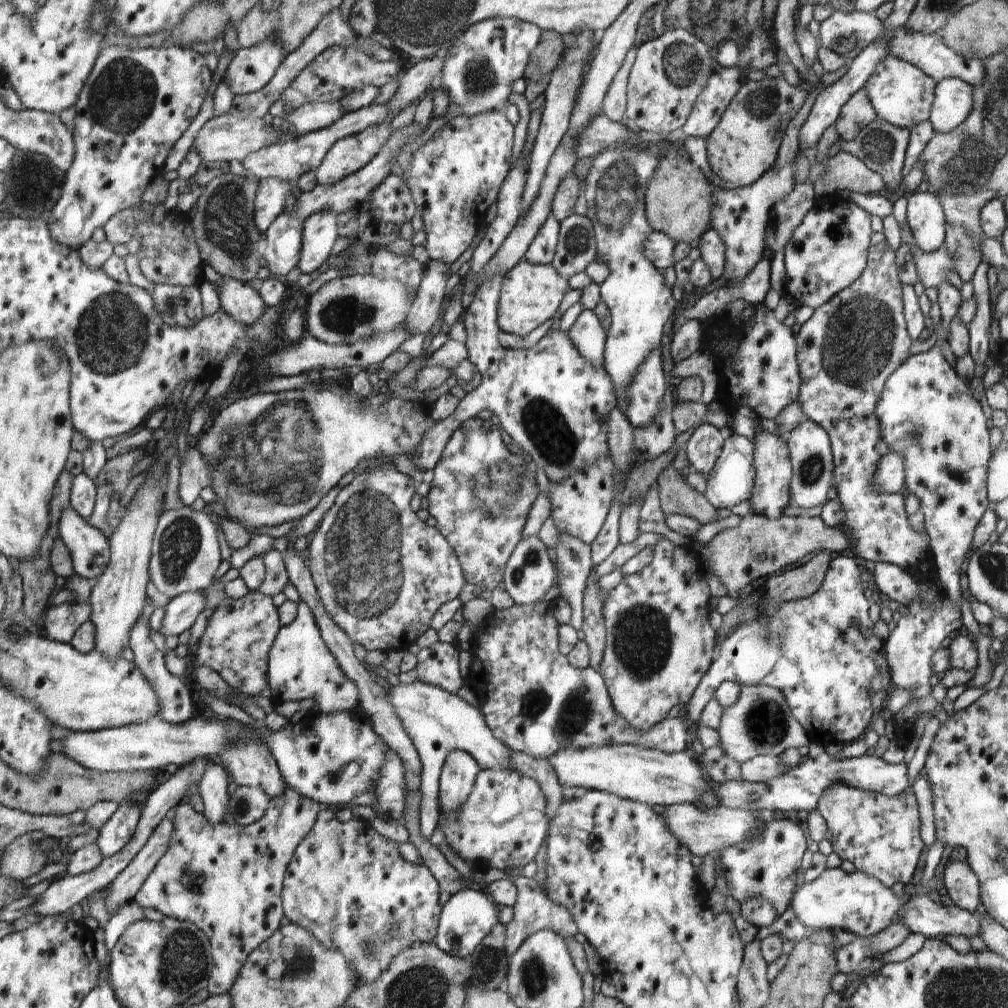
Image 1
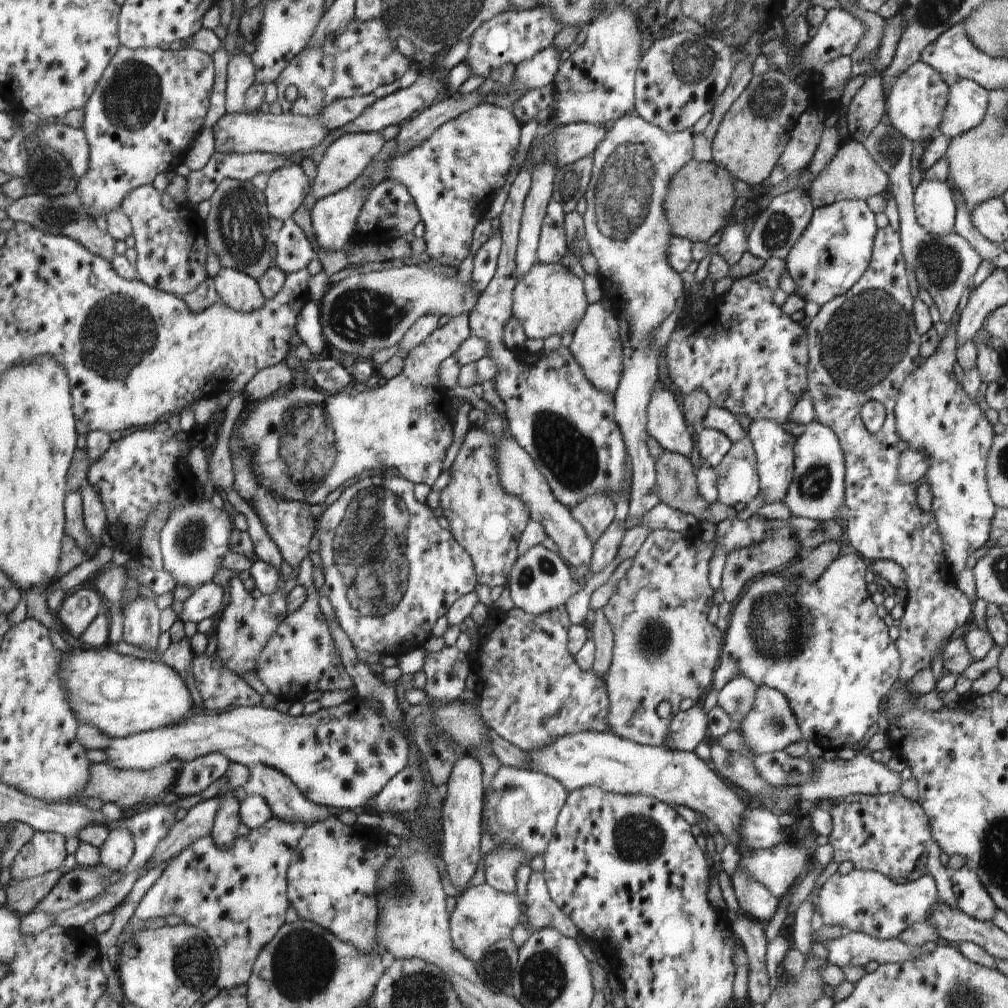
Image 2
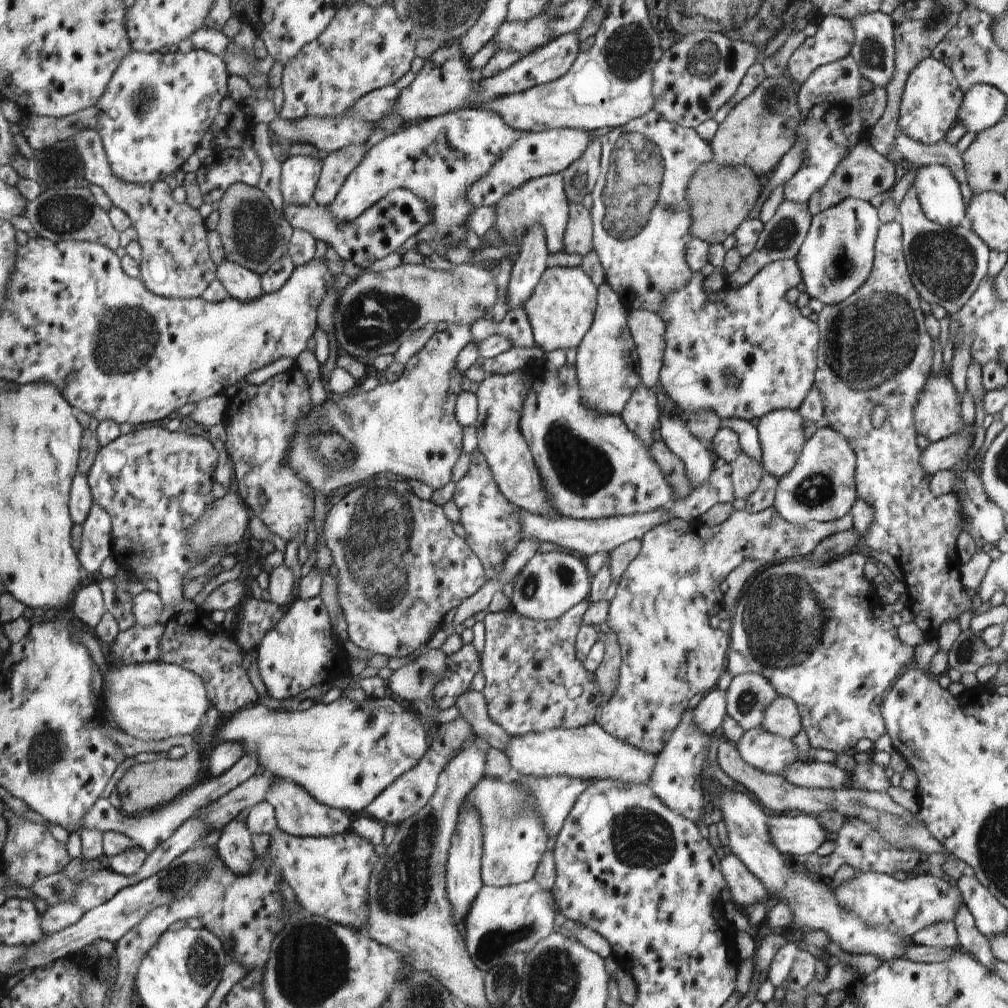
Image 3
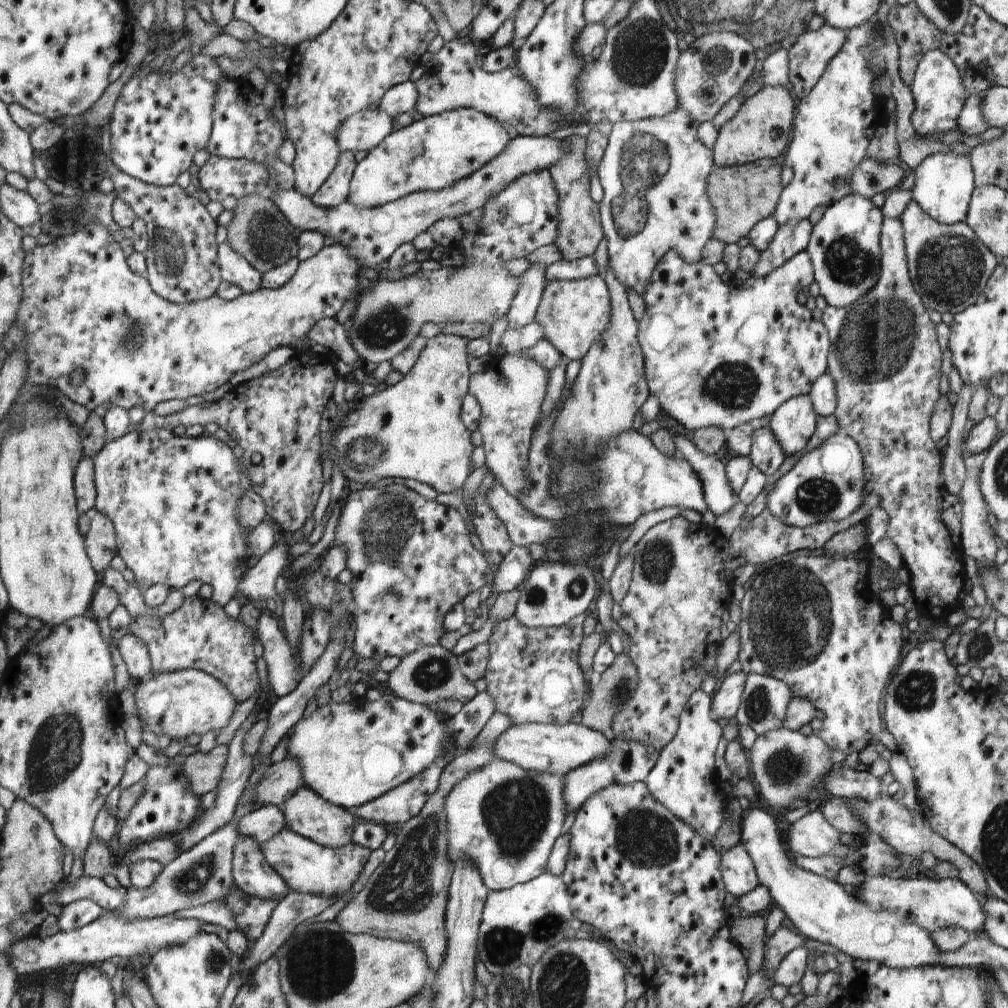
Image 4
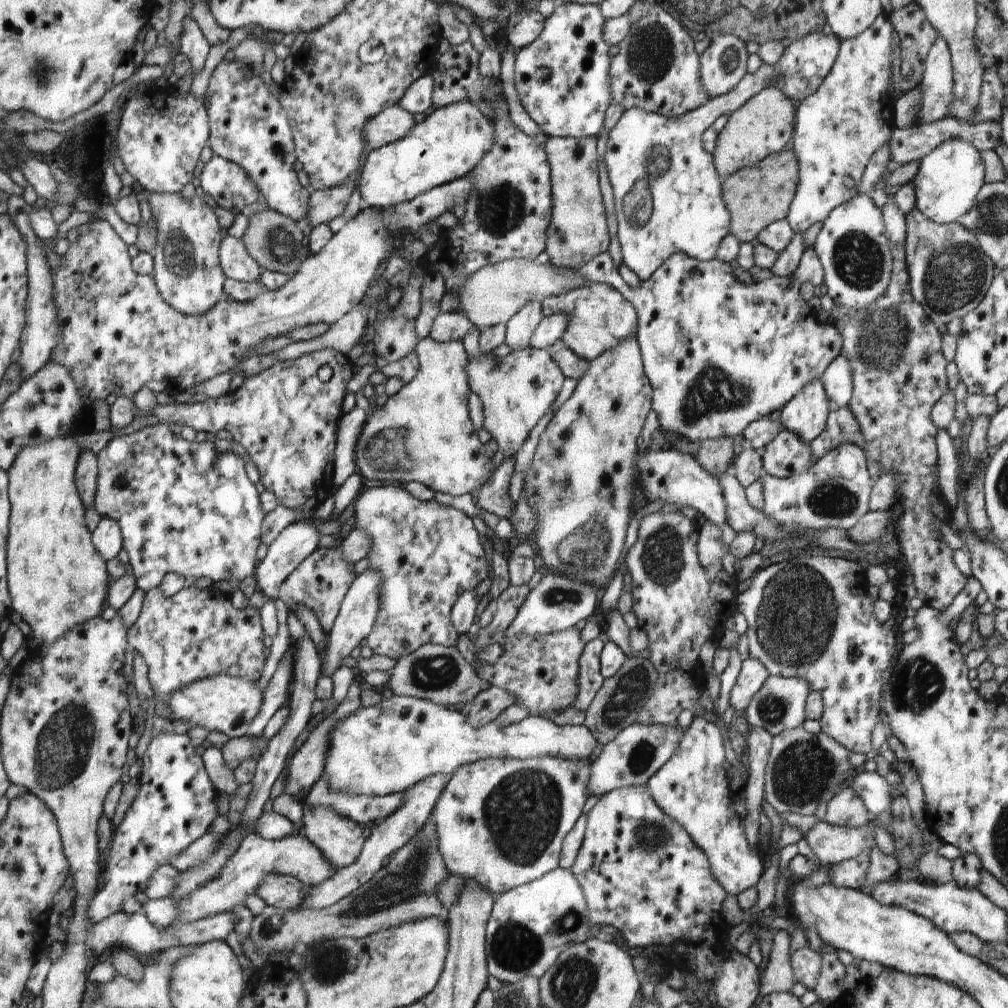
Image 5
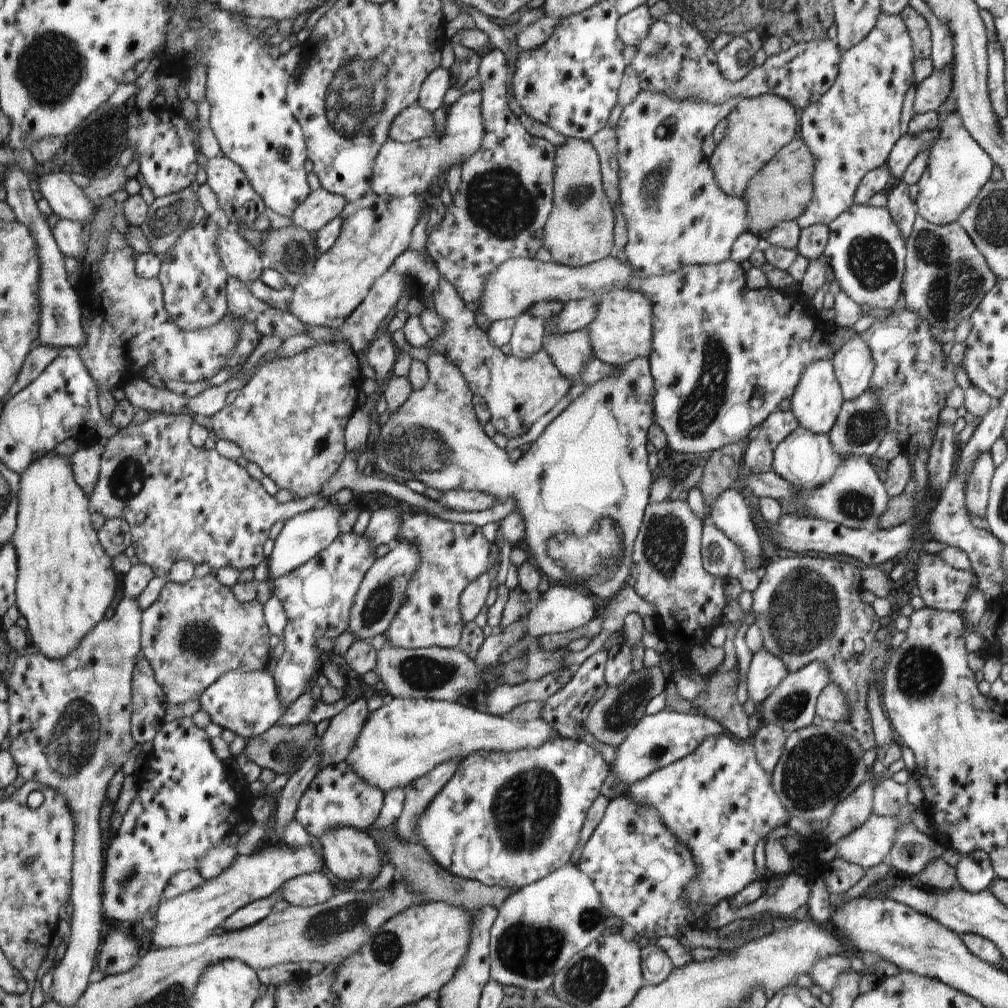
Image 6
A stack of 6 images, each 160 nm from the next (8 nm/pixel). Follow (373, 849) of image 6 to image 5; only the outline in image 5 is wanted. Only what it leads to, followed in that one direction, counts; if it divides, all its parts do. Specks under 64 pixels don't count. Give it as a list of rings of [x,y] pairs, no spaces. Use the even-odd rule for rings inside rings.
[[[304,803],[303,805],[302,822],[304,822],[304,828],[301,828],[301,830],[304,830],[304,837],[308,838],[322,852],[326,861],[337,868],[338,871],[354,864],[358,860],[358,856],[361,855],[366,842],[360,826],[350,818],[340,816],[334,808],[324,808],[324,806],[308,808]]]

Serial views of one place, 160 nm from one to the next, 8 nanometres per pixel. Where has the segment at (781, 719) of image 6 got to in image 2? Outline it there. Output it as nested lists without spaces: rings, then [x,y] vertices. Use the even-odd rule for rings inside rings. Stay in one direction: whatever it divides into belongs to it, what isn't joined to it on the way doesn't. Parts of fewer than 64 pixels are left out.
[[[738,676],[718,692],[717,706],[728,714],[733,724],[739,725],[748,716],[750,708],[754,706],[756,690],[758,686],[750,678]]]

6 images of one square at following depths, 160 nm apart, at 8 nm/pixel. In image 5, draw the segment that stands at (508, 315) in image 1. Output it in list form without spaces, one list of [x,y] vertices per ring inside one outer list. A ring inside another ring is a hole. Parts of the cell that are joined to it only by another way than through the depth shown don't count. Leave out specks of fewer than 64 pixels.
[[[586,283],[580,288],[574,288],[566,294],[550,296],[541,303],[543,317],[551,316],[556,312],[568,314],[568,326],[562,334],[564,345],[584,361],[596,360],[602,356],[602,352],[608,352],[628,340],[630,336],[636,336],[638,332],[638,310],[612,285],[605,283]]]

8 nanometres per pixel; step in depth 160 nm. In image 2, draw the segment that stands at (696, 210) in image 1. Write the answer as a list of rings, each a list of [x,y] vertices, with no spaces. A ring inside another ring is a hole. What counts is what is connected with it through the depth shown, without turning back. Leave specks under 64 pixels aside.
[[[695,159],[678,172],[674,184],[670,184],[670,196],[666,198],[666,216],[670,216],[673,237],[688,238],[692,243],[709,243],[708,238],[724,228],[730,208],[734,204],[735,187],[732,188],[732,172],[713,162]]]

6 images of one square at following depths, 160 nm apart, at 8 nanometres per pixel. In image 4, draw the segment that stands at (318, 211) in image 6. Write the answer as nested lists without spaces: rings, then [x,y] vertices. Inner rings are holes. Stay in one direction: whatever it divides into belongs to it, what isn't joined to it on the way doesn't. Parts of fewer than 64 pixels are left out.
[[[342,151],[342,154],[338,156],[338,164],[334,168],[333,174],[326,180],[325,184],[322,184],[321,189],[311,197],[313,204],[330,210],[338,207],[340,202],[346,202],[356,166],[354,154],[349,151]]]

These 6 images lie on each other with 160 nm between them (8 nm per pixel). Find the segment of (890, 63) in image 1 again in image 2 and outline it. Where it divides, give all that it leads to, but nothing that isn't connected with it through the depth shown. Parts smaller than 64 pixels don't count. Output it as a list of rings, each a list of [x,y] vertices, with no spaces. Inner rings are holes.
[[[918,61],[892,82],[888,98],[885,98],[885,116],[888,116],[893,128],[902,136],[906,136],[910,142],[929,142],[934,137],[933,133],[940,130],[940,120],[948,102],[949,92],[949,85],[942,79],[941,73],[926,62]]]

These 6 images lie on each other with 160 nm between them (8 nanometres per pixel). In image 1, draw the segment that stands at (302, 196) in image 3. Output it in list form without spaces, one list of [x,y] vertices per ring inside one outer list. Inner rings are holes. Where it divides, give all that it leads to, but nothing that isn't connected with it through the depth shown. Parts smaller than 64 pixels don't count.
[[[274,177],[260,179],[253,219],[262,234],[268,231],[277,216],[284,211],[284,200],[292,194],[291,189],[292,184]]]

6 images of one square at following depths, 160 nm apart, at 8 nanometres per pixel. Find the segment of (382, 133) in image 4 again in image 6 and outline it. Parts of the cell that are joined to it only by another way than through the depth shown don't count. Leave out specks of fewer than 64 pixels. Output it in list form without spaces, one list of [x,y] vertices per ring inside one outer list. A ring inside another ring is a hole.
[[[416,102],[394,117],[389,128],[389,138],[401,143],[411,143],[434,131],[432,113]]]

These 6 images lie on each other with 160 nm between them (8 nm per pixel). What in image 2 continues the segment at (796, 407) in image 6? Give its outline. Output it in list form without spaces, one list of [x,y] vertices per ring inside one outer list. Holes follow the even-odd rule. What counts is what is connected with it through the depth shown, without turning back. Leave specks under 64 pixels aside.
[[[754,419],[748,428],[748,437],[752,442],[756,456],[757,468],[760,478],[760,492],[767,503],[782,503],[786,492],[793,483],[793,476],[796,474],[796,454],[794,447],[797,438],[783,428],[782,424],[769,419]]]

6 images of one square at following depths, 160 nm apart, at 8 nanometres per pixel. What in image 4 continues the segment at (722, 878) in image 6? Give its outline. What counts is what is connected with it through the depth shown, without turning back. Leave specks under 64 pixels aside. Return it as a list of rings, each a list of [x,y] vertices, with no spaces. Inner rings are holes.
[[[701,689],[694,692],[688,706],[680,717],[680,727],[677,737],[669,743],[658,756],[657,766],[644,780],[654,800],[664,805],[685,824],[690,825],[704,838],[713,842],[714,834],[722,824],[722,816],[726,808],[722,808],[724,798],[720,800],[720,790],[716,794],[716,764],[714,750],[718,746],[718,736],[722,736],[722,728],[710,718],[713,706],[712,694],[706,694]],[[739,842],[722,854],[722,878],[726,890],[735,898],[749,894],[760,884],[757,876],[757,866],[754,865],[748,850]]]

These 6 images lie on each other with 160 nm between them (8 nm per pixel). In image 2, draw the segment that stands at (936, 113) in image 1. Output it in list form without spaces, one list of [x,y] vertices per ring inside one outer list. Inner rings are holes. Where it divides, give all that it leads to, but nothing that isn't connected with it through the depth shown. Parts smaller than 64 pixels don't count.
[[[958,80],[949,86],[950,92],[942,120],[940,120],[940,133],[950,138],[956,138],[976,128],[986,112],[990,91],[970,80]]]

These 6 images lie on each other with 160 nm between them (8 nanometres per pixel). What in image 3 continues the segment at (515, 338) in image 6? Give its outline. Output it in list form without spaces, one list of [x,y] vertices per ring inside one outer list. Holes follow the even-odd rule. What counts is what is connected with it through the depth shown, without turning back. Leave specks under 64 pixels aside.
[[[535,226],[524,236],[518,258],[513,262],[506,302],[510,310],[523,309],[532,296],[544,270],[549,267],[549,248],[542,226]]]

